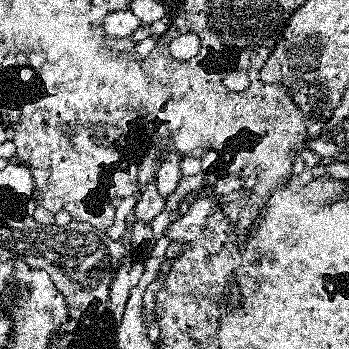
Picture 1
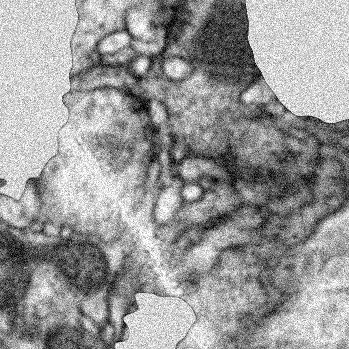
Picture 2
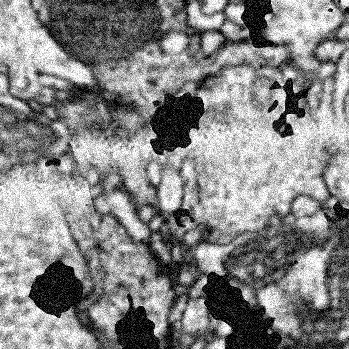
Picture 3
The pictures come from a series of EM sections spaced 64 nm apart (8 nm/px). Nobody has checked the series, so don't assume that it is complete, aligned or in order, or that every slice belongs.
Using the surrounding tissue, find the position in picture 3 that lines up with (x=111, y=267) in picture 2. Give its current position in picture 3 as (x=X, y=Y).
(x=219, y=267)

